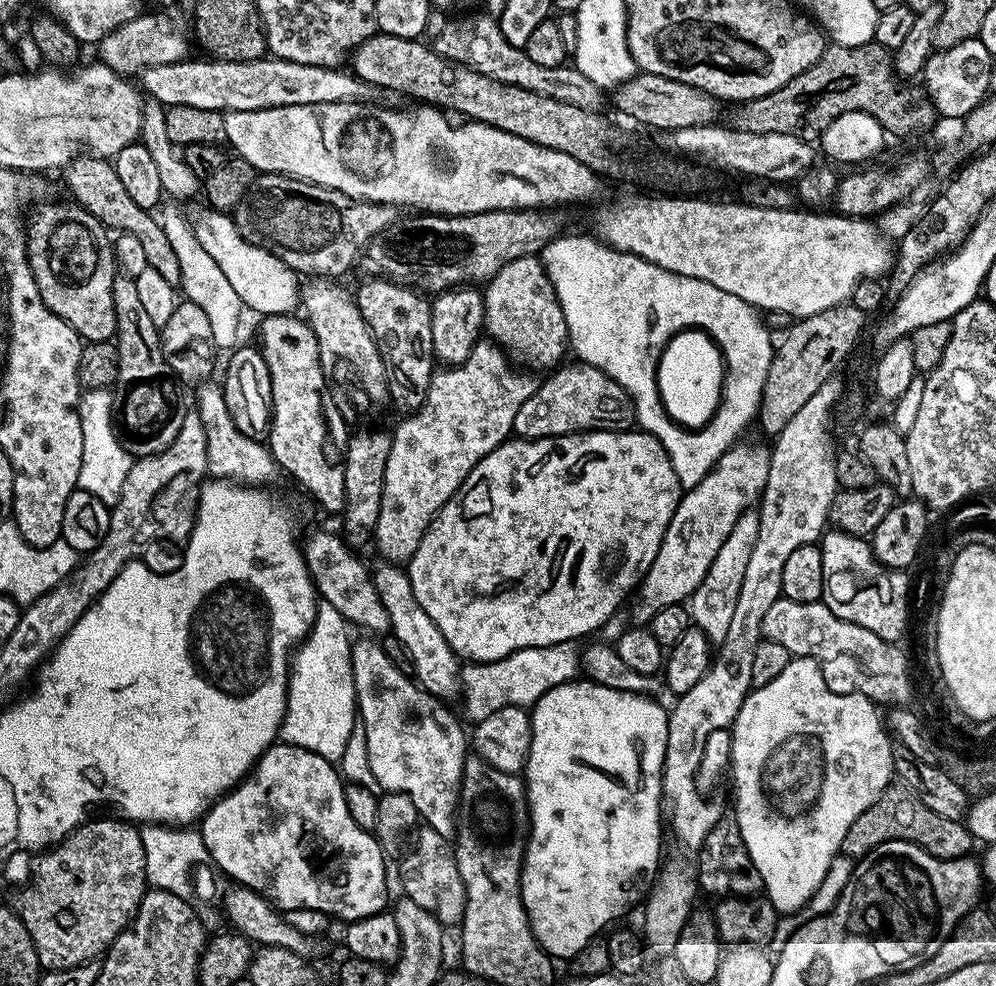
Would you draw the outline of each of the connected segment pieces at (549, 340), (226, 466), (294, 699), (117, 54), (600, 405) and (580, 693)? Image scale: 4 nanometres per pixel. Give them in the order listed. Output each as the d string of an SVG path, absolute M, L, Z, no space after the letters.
M539 255L514 258L514 262L506 262L506 266L502 266L502 270L498 270L498 274L487 281L483 293L483 331L513 361L521 360L524 363L521 365L528 370L552 370L565 359L564 348L566 352L569 343L562 306Z
M200 384L196 388L195 415L202 422L202 430L206 430L206 466L208 476L218 480L230 480L245 486L268 486L278 473L276 459L263 443L259 444L256 436L247 436L234 426L234 418L230 418L230 410L226 410L226 398L223 387L216 384Z
M321 603L316 619L290 660L288 705L280 726L283 743L297 744L322 758L339 762L358 719L356 691L352 677L352 646L348 640L350 625L334 606Z
M145 11L138 18L134 18L130 22L126 22L126 26L118 26L118 30L114 30L106 38L102 38L98 45L99 63L105 64L108 68L113 68L114 71L121 74L139 74L144 71L145 68L150 66L162 66L163 64L169 64L170 62L178 62L185 59L189 55L188 52L188 40L190 44L190 36L183 32L182 29L176 25L176 20L172 16L167 16L164 12L148 12Z
M583 362L565 363L551 373L549 380L541 379L537 390L518 406L518 414L514 414L513 433L526 440L537 440L543 436L569 436L572 432L623 432L631 429L634 424L632 397L614 382L602 370Z
M587 678L569 680L568 683L542 694L531 705L532 741L528 751L528 760L524 764L522 779L528 794L528 847L524 850L524 868L520 871L520 897L528 915L532 932L541 948L553 958L569 956L575 958L583 948L597 939L596 936L611 920L616 920L631 904L639 905L642 897L651 889L660 864L660 814L662 818L663 762L667 746L668 712L651 695L639 692L623 692L610 686L596 684Z

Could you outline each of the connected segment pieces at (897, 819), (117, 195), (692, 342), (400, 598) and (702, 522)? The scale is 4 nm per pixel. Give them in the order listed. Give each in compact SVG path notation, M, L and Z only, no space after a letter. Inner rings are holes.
M893 782L882 790L882 794L854 822L850 822L850 830L846 830L846 838L842 838L841 853L853 858L870 854L882 842L905 840L917 844L934 858L939 860L962 860L969 855L974 841L968 832L967 823L959 820L951 821L942 818L921 802L915 793L901 782Z
M77 158L63 169L62 176L68 183L68 188L72 191L71 199L79 207L83 208L88 215L103 224L105 229L113 230L123 234L129 232L138 238L138 243L142 246L142 251L146 253L146 262L149 268L158 270L162 278L173 286L180 283L180 270L177 255L174 248L170 246L169 239L166 238L161 221L147 208L138 206L134 198L130 198L128 191L122 186L115 167L104 158ZM88 159L88 160L84 160Z
M699 329L677 332L661 352L656 371L660 398L673 423L689 430L705 426L720 404L725 371L723 356L711 336Z
M383 558L377 559L376 565L371 565L370 575L372 584L376 588L382 606L388 612L388 627L391 635L396 635L396 640L404 644L404 652L412 663L411 675L417 684L436 697L441 702L452 702L452 699L461 695L460 670L461 661L456 651L442 638L442 630L430 622L430 614L418 606L418 598L414 598L414 590L410 586L407 571L399 564Z
M737 442L728 448L710 474L706 474L698 486L687 489L681 495L674 518L670 518L670 526L666 526L662 546L658 546L658 554L650 570L638 585L640 597L632 608L633 625L651 625L663 608L684 604L691 598L702 578L706 578L706 570L710 570L714 554L722 550L722 542L726 542L730 530L734 530L734 522L738 522L740 514L749 511L759 501L770 474L772 454L767 443L744 443Z

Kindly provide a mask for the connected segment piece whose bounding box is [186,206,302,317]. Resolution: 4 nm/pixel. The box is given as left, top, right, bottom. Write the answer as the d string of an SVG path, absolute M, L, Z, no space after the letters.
M211 206L203 207L187 209L187 222L199 245L218 262L219 269L226 274L230 285L234 286L243 307L261 317L295 313L302 300L302 280L298 273L288 268L282 258L267 252L259 244L245 240L229 213L218 212Z

